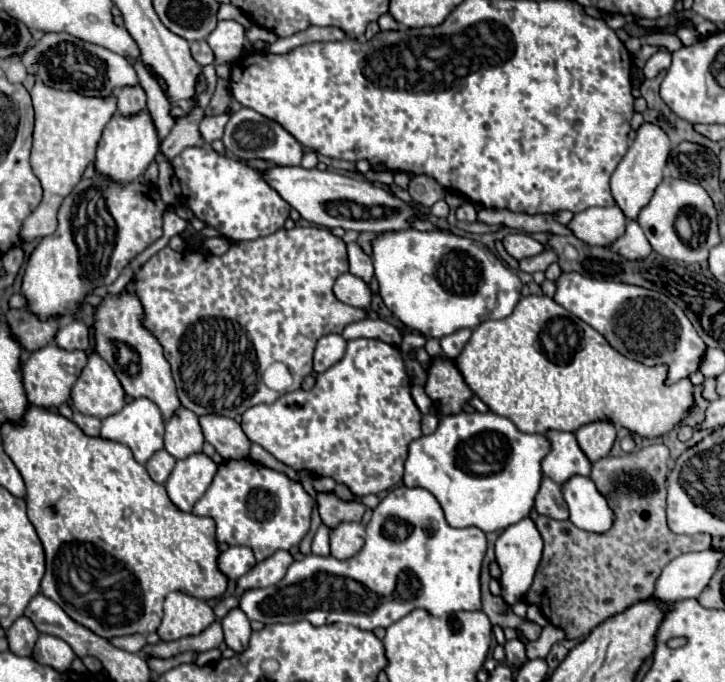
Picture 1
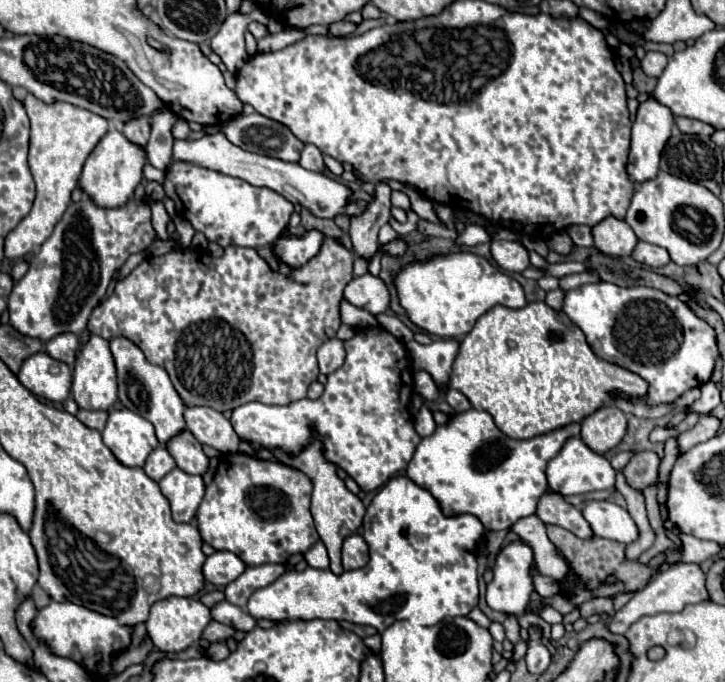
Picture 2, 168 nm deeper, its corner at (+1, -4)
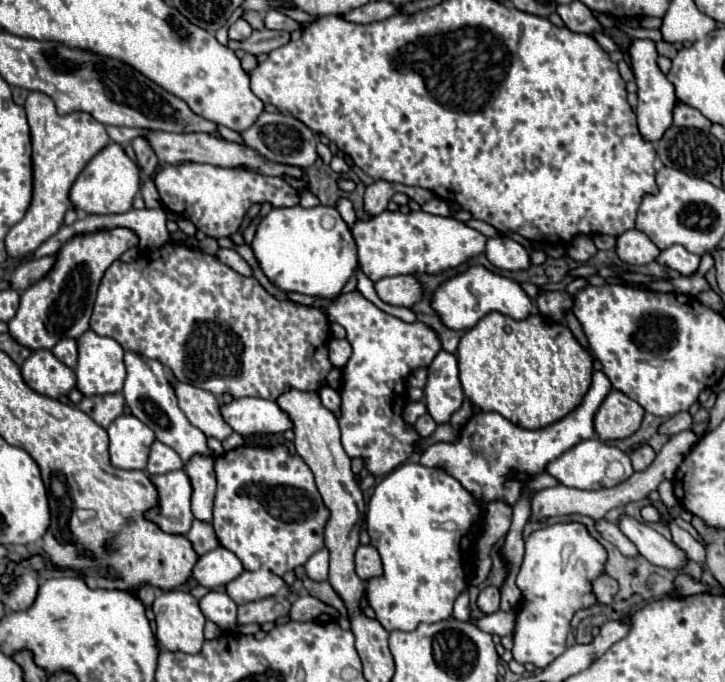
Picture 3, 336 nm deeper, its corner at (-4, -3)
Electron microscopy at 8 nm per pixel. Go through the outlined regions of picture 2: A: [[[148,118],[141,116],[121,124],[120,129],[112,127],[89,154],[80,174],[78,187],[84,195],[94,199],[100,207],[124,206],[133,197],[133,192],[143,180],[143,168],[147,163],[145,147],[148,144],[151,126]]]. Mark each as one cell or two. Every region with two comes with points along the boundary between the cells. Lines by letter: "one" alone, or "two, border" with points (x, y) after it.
A: two, border (120, 129), (131, 142), (136, 143), (143, 149)

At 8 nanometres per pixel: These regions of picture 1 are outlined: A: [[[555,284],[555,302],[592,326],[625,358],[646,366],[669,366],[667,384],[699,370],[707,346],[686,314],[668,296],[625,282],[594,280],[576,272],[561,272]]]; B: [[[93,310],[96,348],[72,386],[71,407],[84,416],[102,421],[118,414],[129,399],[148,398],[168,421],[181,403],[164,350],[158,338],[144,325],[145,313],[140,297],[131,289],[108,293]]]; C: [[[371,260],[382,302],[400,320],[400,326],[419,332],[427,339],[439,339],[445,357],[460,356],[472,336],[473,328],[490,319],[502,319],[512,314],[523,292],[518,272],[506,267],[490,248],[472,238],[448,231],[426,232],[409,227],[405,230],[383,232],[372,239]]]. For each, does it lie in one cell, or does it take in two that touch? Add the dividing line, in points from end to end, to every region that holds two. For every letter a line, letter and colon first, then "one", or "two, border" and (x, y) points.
A: one
B: two, border (95, 350), (113, 371), (123, 387), (124, 393), (129, 398)
C: two, border (472, 329), (470, 327), (462, 327), (439, 339)

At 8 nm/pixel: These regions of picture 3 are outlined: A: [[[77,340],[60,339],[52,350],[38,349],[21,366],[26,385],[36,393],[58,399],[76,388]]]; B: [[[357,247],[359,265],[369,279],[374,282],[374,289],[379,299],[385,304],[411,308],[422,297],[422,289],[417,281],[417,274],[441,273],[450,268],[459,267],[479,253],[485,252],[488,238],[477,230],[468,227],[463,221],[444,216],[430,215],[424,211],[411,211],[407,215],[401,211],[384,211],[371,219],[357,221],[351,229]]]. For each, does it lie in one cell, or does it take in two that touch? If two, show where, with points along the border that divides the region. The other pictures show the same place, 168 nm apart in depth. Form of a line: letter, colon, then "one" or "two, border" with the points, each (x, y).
A: two, border (51, 350), (57, 358), (74, 370)
B: two, border (416, 276), (412, 274), (388, 275), (382, 276), (374, 282)

